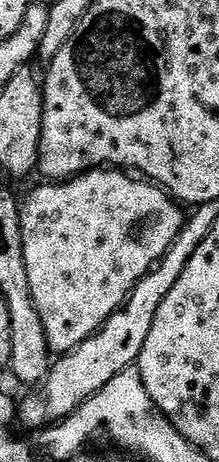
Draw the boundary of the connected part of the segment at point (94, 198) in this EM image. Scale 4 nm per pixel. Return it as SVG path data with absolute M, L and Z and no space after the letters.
M108 166L94 168L91 172L83 172L71 180L60 182L41 182L41 185L30 194L26 200L20 201L21 205L21 230L23 234L23 262L27 264L27 278L31 282L31 290L35 298L35 306L39 310L39 318L43 320L46 342L49 344L49 351L53 354L64 354L73 351L87 339L94 336L97 331L115 314L121 303L131 294L131 290L153 267L163 258L163 254L175 242L179 230L185 225L187 219L182 205L178 204L172 196L163 188L144 179L134 178L128 171L114 170Z

